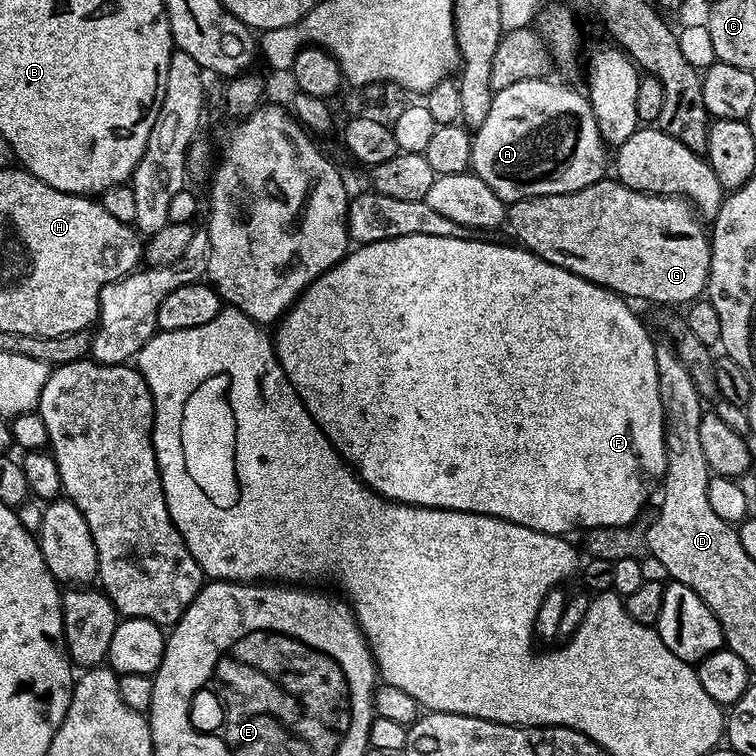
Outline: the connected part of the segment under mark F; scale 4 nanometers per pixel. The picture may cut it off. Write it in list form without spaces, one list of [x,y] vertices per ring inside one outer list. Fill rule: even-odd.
[[[410,234],[410,235],[409,235],[409,236],[403,236],[403,237],[402,237],[402,238],[390,238],[390,239],[389,239],[389,240],[387,240],[387,241],[386,241],[386,242],[374,242],[374,243],[373,243],[373,244],[361,244],[361,245],[359,245],[359,246],[356,246],[356,247],[353,247],[353,248],[352,248],[352,249],[351,249],[351,251],[349,251],[349,253],[348,253],[348,255],[346,255],[346,256],[343,256],[343,257],[342,257],[342,259],[341,259],[341,260],[340,260],[340,261],[339,261],[339,262],[338,262],[338,263],[337,263],[337,264],[335,264],[335,266],[334,266],[334,267],[332,267],[332,268],[331,268],[331,269],[330,269],[330,270],[326,270],[326,271],[325,271],[325,272],[323,272],[323,273],[322,273],[322,275],[321,275],[321,276],[320,276],[320,277],[318,277],[318,279],[317,279],[317,280],[315,280],[315,282],[313,282],[313,283],[312,283],[312,285],[310,285],[310,286],[309,286],[309,288],[307,288],[307,289],[306,289],[306,291],[305,291],[305,292],[303,292],[303,294],[301,294],[301,296],[300,296],[300,297],[299,297],[299,298],[298,298],[298,299],[296,299],[296,300],[295,300],[295,302],[294,302],[294,303],[293,303],[293,304],[292,304],[292,307],[291,307],[291,308],[289,308],[289,309],[288,309],[288,311],[287,311],[287,312],[285,312],[285,313],[284,313],[284,315],[283,315],[283,317],[282,317],[282,319],[281,319],[281,320],[280,320],[280,321],[279,321],[279,323],[277,323],[277,324],[276,324],[276,325],[275,325],[275,328],[274,328],[274,347],[275,347],[275,350],[276,350],[276,357],[277,357],[277,358],[278,358],[278,362],[279,362],[279,363],[280,363],[280,365],[281,365],[281,366],[282,366],[282,370],[283,370],[283,371],[284,371],[284,373],[285,373],[285,374],[286,374],[286,378],[287,378],[287,379],[288,379],[288,380],[289,380],[289,382],[291,382],[291,383],[292,383],[292,385],[293,385],[293,386],[294,386],[294,390],[295,390],[295,391],[296,391],[296,393],[297,393],[297,394],[299,394],[299,396],[300,396],[300,400],[301,400],[301,402],[303,402],[303,404],[304,404],[304,408],[305,408],[305,410],[307,410],[307,411],[308,411],[308,412],[309,412],[309,414],[311,414],[311,415],[312,415],[312,417],[313,417],[313,418],[314,418],[314,422],[315,422],[315,423],[316,423],[316,424],[317,424],[317,425],[318,425],[318,427],[319,427],[319,428],[320,428],[320,429],[321,429],[321,430],[323,430],[323,432],[324,432],[324,433],[326,433],[326,435],[328,435],[328,440],[329,440],[329,442],[330,442],[330,443],[331,443],[331,444],[333,444],[333,445],[334,445],[334,447],[335,447],[335,448],[336,448],[336,451],[337,451],[337,452],[339,452],[339,453],[340,453],[340,455],[341,455],[341,456],[343,456],[343,457],[344,457],[344,459],[345,459],[345,461],[347,461],[347,463],[348,463],[348,464],[349,464],[349,465],[352,465],[352,466],[354,466],[354,471],[355,471],[355,473],[356,473],[356,475],[357,475],[357,476],[359,476],[359,477],[360,477],[360,479],[361,479],[361,480],[363,480],[363,481],[364,481],[364,483],[365,483],[365,484],[367,484],[367,485],[368,485],[368,487],[369,487],[369,488],[373,488],[373,489],[374,489],[374,490],[375,490],[375,491],[376,491],[376,492],[377,492],[377,494],[379,494],[379,495],[380,495],[380,496],[385,496],[385,497],[386,497],[386,499],[387,499],[387,500],[397,500],[397,502],[398,502],[398,503],[399,503],[399,504],[414,504],[414,505],[416,505],[416,507],[418,507],[418,508],[445,508],[445,509],[446,509],[446,510],[458,510],[458,511],[459,511],[459,512],[477,512],[477,513],[478,513],[478,514],[486,514],[486,515],[487,515],[487,516],[493,516],[493,517],[494,517],[494,518],[502,518],[502,519],[503,519],[503,520],[505,520],[505,521],[506,521],[506,522],[514,522],[514,523],[515,523],[515,524],[517,524],[517,525],[518,525],[518,526],[526,526],[526,527],[527,527],[527,528],[529,528],[529,529],[530,529],[530,530],[538,530],[538,531],[539,531],[539,532],[554,532],[554,533],[557,533],[557,534],[568,534],[568,531],[570,531],[570,530],[571,530],[571,528],[580,528],[580,527],[581,527],[581,528],[580,528],[580,529],[584,529],[584,530],[587,530],[587,529],[590,529],[590,528],[594,528],[594,527],[624,527],[624,526],[625,526],[625,525],[629,525],[629,524],[631,524],[631,523],[632,523],[632,522],[633,522],[633,521],[634,521],[634,520],[636,520],[636,518],[637,518],[637,517],[638,517],[638,516],[640,516],[640,514],[641,514],[641,513],[642,513],[642,512],[643,512],[643,510],[644,510],[644,509],[645,509],[645,507],[646,507],[646,505],[647,505],[647,504],[648,504],[648,503],[649,503],[649,500],[650,500],[650,499],[648,499],[648,495],[650,495],[650,494],[651,494],[651,492],[652,492],[652,487],[654,487],[654,486],[655,486],[655,484],[656,484],[656,487],[657,487],[657,485],[659,485],[659,484],[660,484],[660,483],[661,483],[661,481],[663,481],[663,479],[664,479],[664,471],[666,471],[666,470],[667,470],[667,469],[668,469],[668,467],[667,467],[667,466],[666,466],[666,446],[665,446],[665,445],[664,445],[664,411],[663,411],[663,410],[662,410],[662,406],[661,406],[661,405],[660,405],[660,395],[659,395],[659,394],[658,394],[658,370],[657,370],[657,369],[656,369],[656,344],[655,344],[655,343],[654,343],[654,339],[653,339],[653,340],[652,340],[652,336],[651,336],[651,334],[650,334],[650,333],[648,333],[648,328],[647,328],[647,326],[646,326],[646,325],[644,325],[644,324],[643,324],[643,322],[642,322],[642,321],[640,321],[640,320],[639,320],[639,318],[638,318],[638,317],[636,317],[636,316],[635,316],[635,314],[634,314],[634,313],[632,313],[632,308],[633,308],[633,305],[632,305],[632,304],[631,304],[631,303],[629,303],[629,301],[628,301],[628,300],[627,300],[627,299],[625,299],[625,297],[623,297],[623,296],[619,296],[619,294],[618,294],[618,293],[616,293],[616,292],[610,292],[610,291],[608,291],[608,289],[606,289],[606,288],[603,288],[603,287],[602,287],[602,286],[598,286],[598,285],[597,285],[597,284],[595,284],[595,283],[594,283],[594,282],[590,282],[590,281],[589,281],[589,280],[587,280],[587,279],[586,279],[586,278],[582,278],[582,277],[581,277],[581,276],[579,276],[579,275],[578,275],[578,274],[574,274],[574,273],[573,273],[573,272],[571,272],[571,271],[570,271],[570,270],[566,270],[566,269],[565,269],[565,268],[563,268],[563,267],[562,267],[562,266],[554,266],[554,265],[553,265],[553,264],[551,264],[551,263],[550,263],[550,262],[546,262],[546,261],[545,261],[545,260],[543,260],[543,258],[542,258],[542,257],[540,257],[540,256],[536,256],[536,255],[534,255],[534,253],[533,253],[533,252],[529,252],[529,251],[528,251],[528,249],[527,249],[527,248],[525,248],[525,247],[523,247],[523,246],[515,246],[515,247],[516,247],[516,248],[511,248],[511,246],[510,246],[510,245],[508,245],[508,244],[491,244],[491,242],[490,242],[490,241],[488,241],[488,240],[468,240],[468,239],[469,239],[469,238],[465,238],[465,237],[464,237],[464,236],[455,236],[455,237],[454,237],[454,238],[430,238],[430,234]]]

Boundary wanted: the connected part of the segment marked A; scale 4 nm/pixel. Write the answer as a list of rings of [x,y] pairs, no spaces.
[[[528,79],[532,80],[516,80],[493,95],[490,112],[472,137],[470,168],[474,175],[482,178],[482,182],[486,182],[486,186],[490,186],[490,190],[506,202],[577,192],[605,179],[607,172],[604,171],[610,168],[610,152],[587,95],[581,89],[579,92],[576,88],[555,84],[552,80]]]

